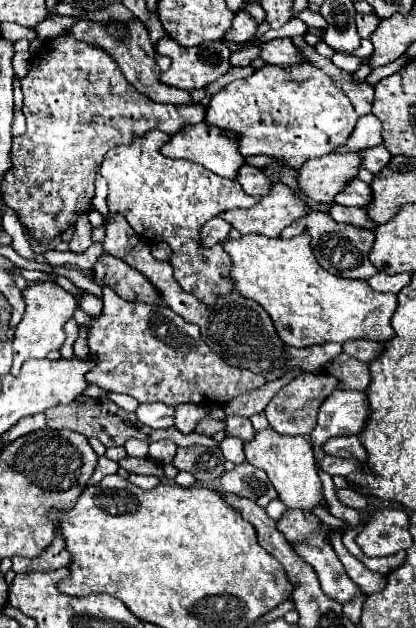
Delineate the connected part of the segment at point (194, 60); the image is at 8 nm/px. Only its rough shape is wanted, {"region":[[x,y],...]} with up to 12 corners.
{"region":[[168,34],[158,52],[172,60],[160,82],[204,88],[230,70],[222,42],[180,46]]}

